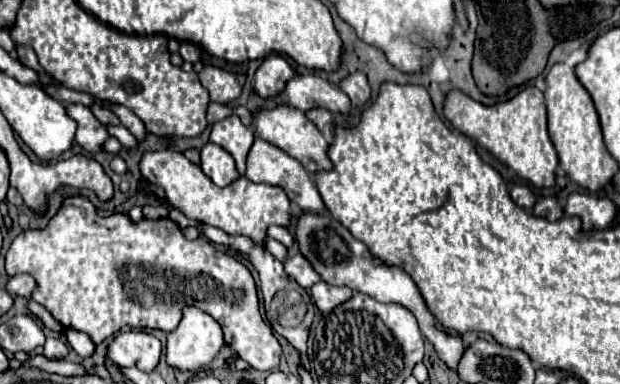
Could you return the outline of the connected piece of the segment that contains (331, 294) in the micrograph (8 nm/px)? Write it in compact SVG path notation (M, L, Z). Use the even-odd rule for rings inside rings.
M319 281L311 287L311 299L321 313L329 313L337 305L345 303L351 295L353 295L353 291L349 287L335 287L325 281Z

